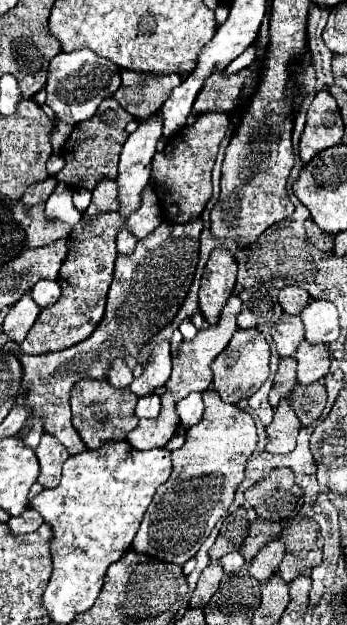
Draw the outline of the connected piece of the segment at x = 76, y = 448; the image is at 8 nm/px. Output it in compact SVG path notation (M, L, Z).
M201 218L189 224L163 222L153 234L137 242L137 250L131 256L117 256L105 316L87 340L59 352L19 356L23 366L23 392L27 392L27 400L33 406L27 426L33 418L43 418L45 432L55 436L69 450L69 454L79 454L85 450L83 440L71 424L69 394L73 384L85 376L97 380L107 378L111 360L125 358L127 354L137 358L143 344L173 320L185 300L185 290L189 292L189 280L195 274L201 230Z

